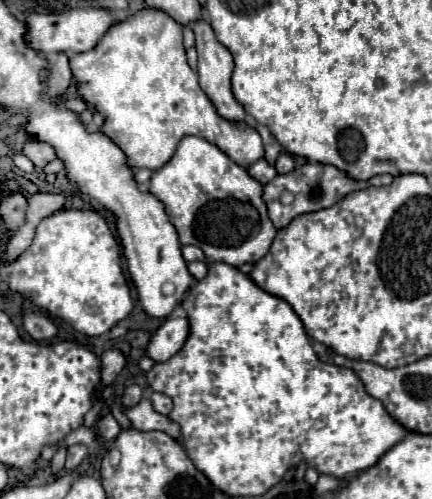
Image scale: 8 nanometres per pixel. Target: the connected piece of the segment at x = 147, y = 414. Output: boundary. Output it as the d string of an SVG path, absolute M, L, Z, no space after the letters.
M144 397L142 403L138 403L136 407L130 407L130 411L126 411L128 419L132 421L132 427L138 431L166 431L170 437L178 439L180 437L180 427L176 423L172 423L168 417L156 413L152 409L152 403Z

